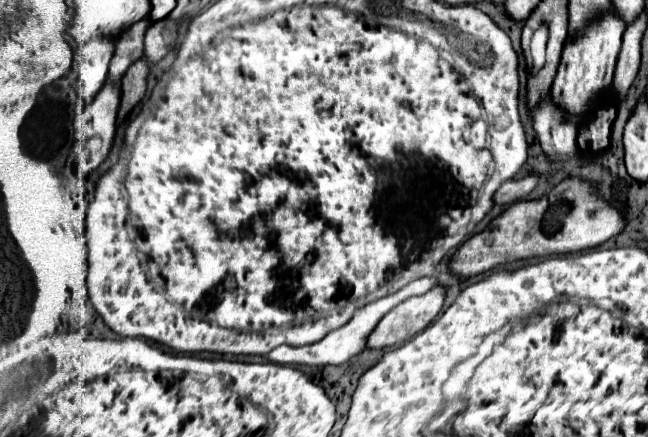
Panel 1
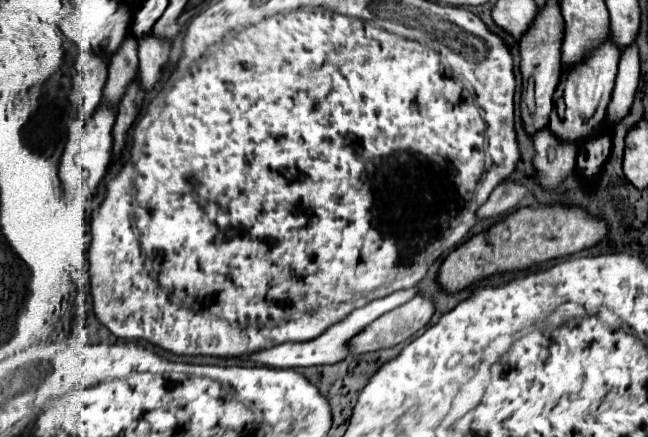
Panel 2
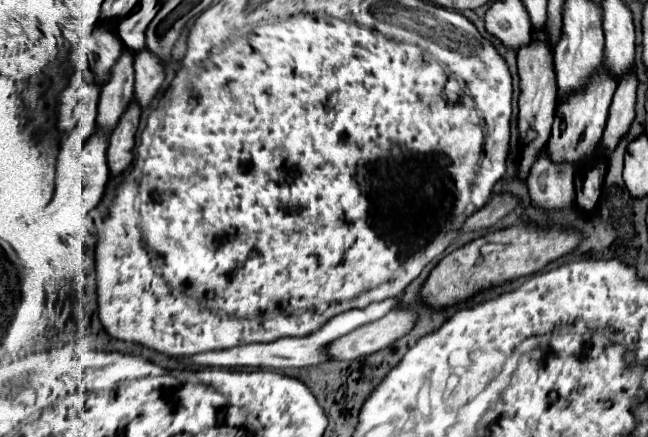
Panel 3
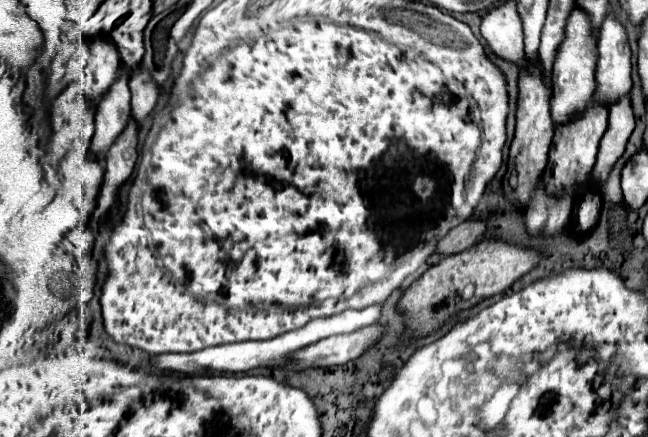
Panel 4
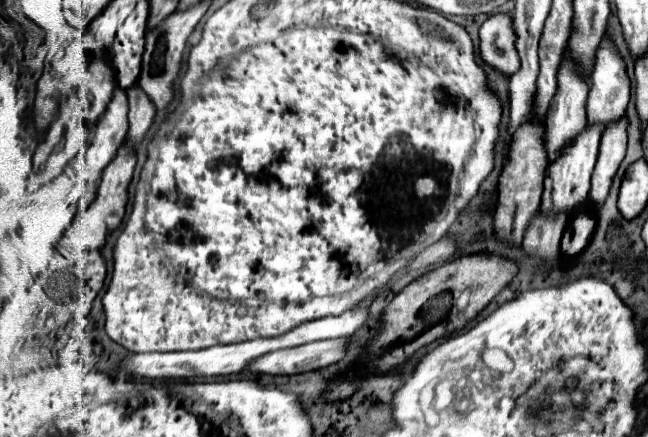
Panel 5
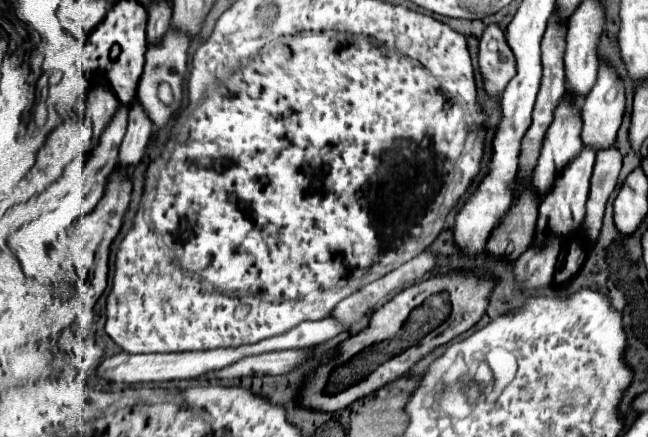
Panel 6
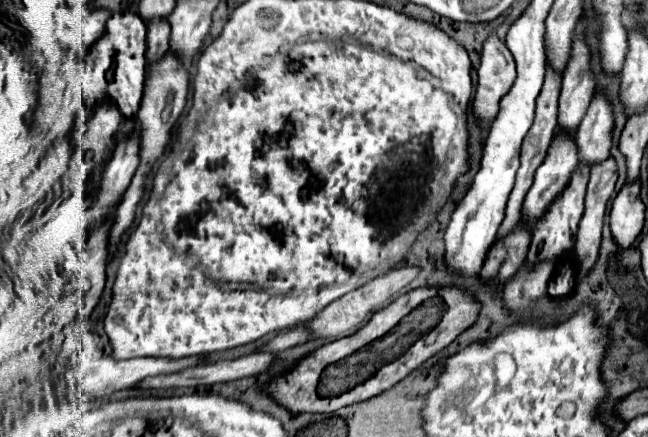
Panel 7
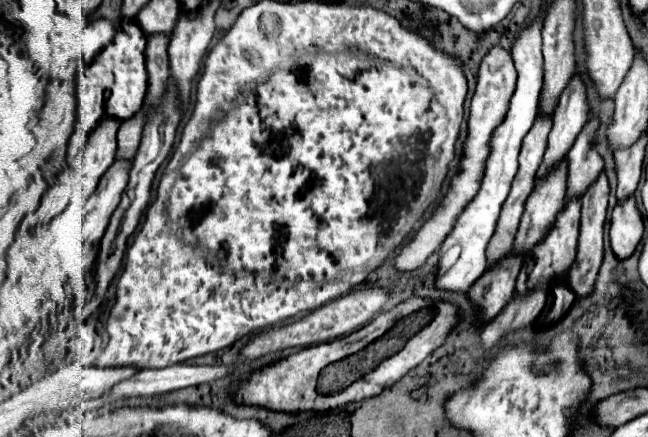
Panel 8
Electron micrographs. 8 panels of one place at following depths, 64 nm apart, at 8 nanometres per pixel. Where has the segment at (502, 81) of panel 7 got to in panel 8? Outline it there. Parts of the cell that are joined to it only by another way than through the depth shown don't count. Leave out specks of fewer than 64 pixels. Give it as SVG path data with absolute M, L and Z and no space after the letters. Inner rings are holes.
M492 48L482 64L480 64L480 72L478 72L478 84L476 84L476 92L472 96L472 104L470 104L470 116L468 116L468 136L464 140L464 150L462 150L462 158L460 158L460 168L454 174L448 192L444 194L440 206L434 210L434 214L422 222L422 226L418 228L418 232L400 248L400 252L394 254L392 264L400 274L408 274L408 272L416 272L418 268L422 268L428 260L428 256L432 256L442 242L446 240L446 236L452 232L460 212L472 202L472 198L478 194L480 190L480 180L484 176L484 166L486 166L486 158L490 154L490 140L494 130L500 126L500 120L504 120L506 112L508 112L508 102L514 94L514 86L516 86L516 68L512 62L512 56L504 50L504 48Z

